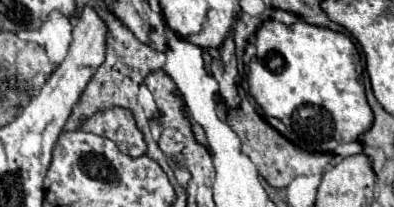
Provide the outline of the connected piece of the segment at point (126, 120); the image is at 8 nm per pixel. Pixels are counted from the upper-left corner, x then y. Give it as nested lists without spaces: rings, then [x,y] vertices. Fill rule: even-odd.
[[[110,107],[86,117],[80,123],[82,131],[102,135],[118,145],[118,149],[130,157],[142,157],[146,153],[146,141],[142,131],[136,127],[136,119],[130,109]]]

